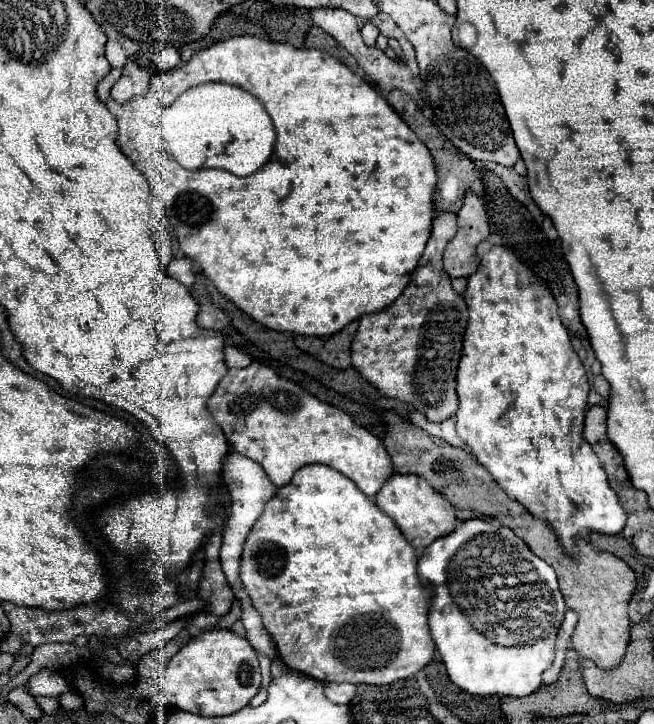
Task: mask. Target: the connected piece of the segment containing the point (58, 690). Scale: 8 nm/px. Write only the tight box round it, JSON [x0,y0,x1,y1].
[27,667,77,697]

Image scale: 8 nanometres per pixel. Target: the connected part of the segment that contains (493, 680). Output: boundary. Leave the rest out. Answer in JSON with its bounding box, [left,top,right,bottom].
[417,519,565,697]

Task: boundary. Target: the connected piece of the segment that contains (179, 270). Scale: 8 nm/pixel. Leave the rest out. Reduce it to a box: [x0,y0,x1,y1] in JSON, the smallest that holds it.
[169,257,193,287]

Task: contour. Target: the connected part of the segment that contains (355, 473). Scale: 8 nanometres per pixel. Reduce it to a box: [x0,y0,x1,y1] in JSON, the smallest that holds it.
[207,361,393,497]

